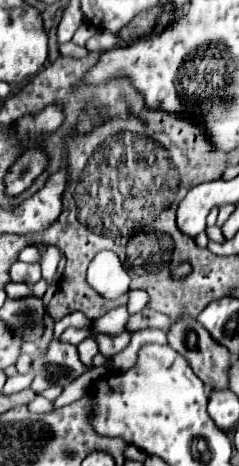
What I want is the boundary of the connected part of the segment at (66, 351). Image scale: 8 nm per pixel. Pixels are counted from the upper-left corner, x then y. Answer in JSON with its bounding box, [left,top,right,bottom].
[32,341,92,393]

